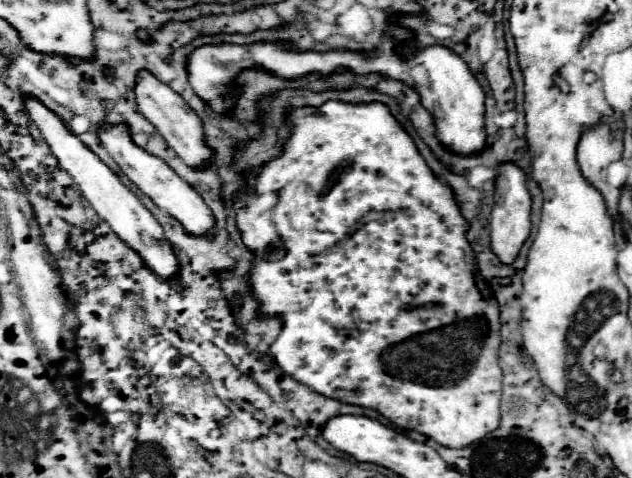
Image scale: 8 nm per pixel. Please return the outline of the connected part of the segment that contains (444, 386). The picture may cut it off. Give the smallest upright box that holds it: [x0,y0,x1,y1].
[233,100,501,448]

